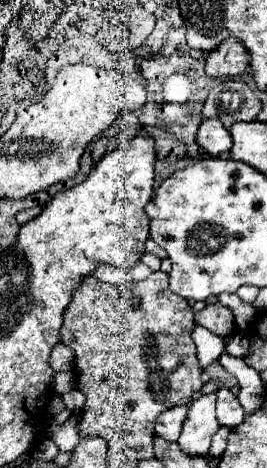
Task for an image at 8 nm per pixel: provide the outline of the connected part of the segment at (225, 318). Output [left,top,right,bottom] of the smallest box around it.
[196,305,236,339]

